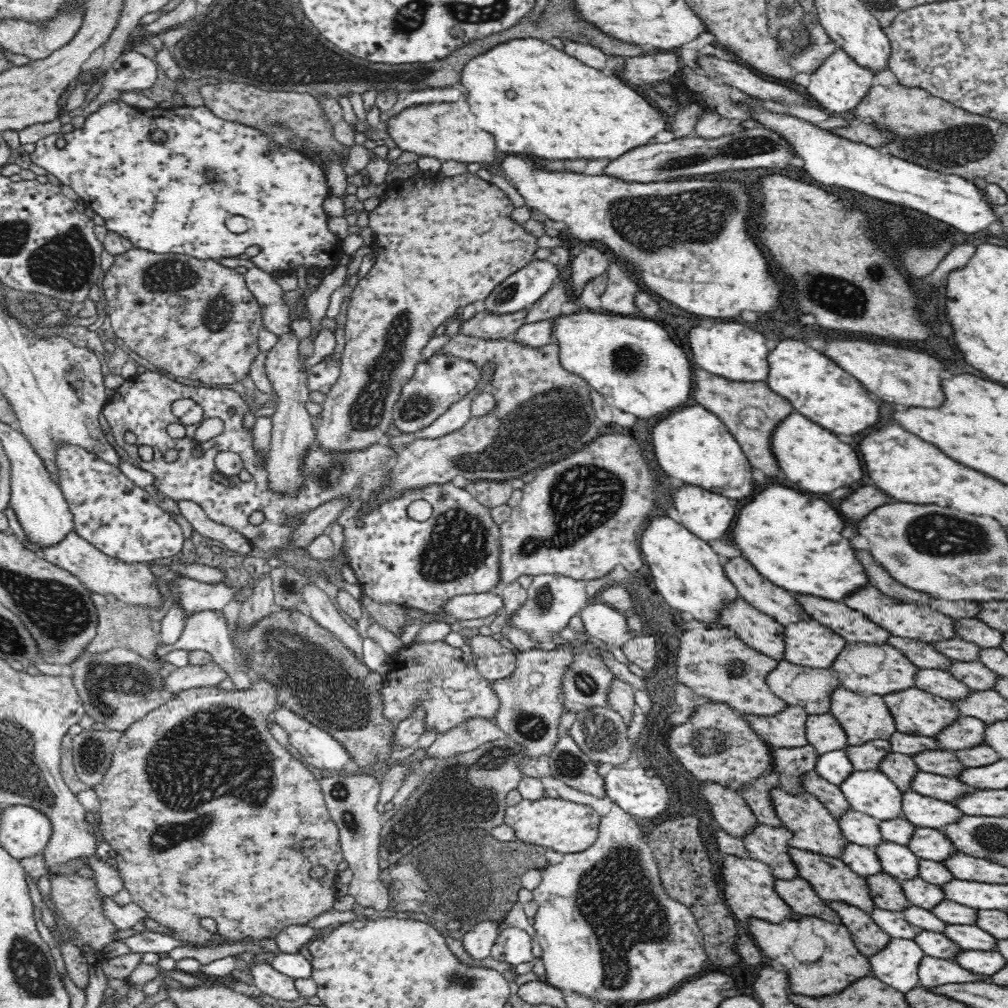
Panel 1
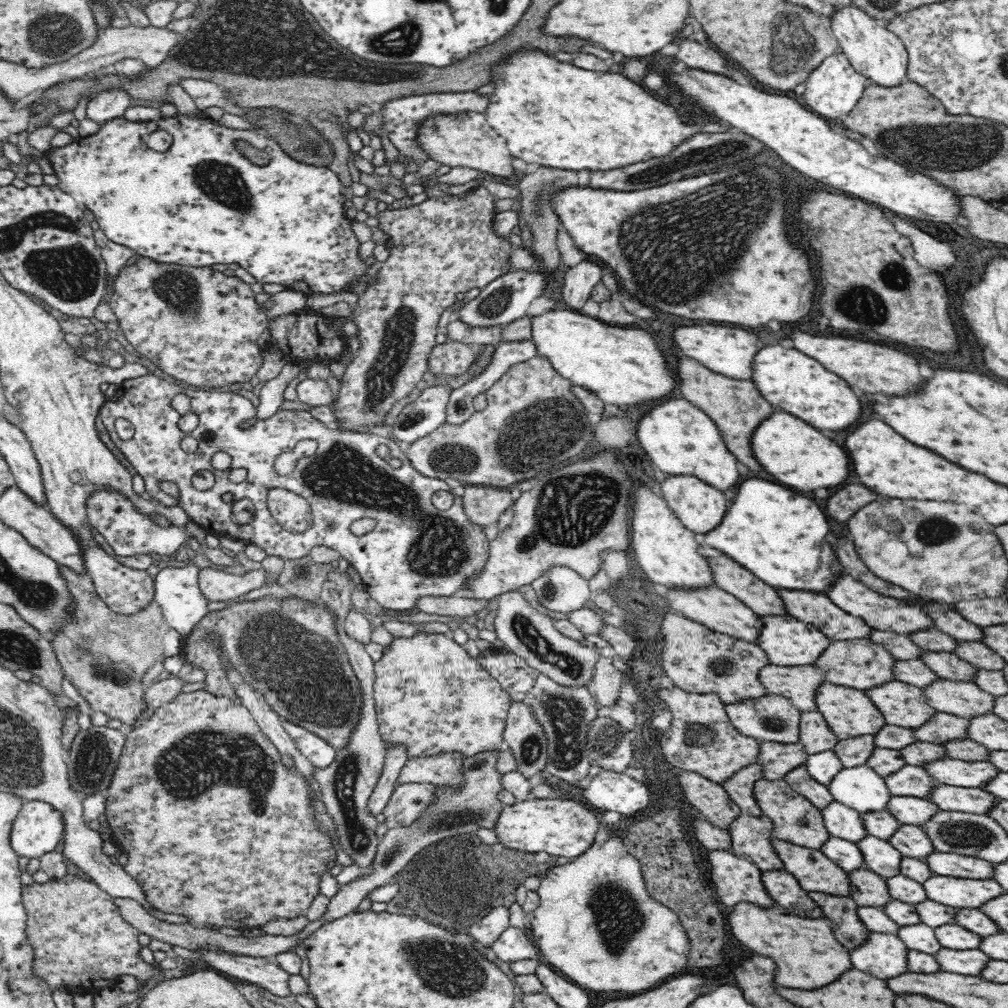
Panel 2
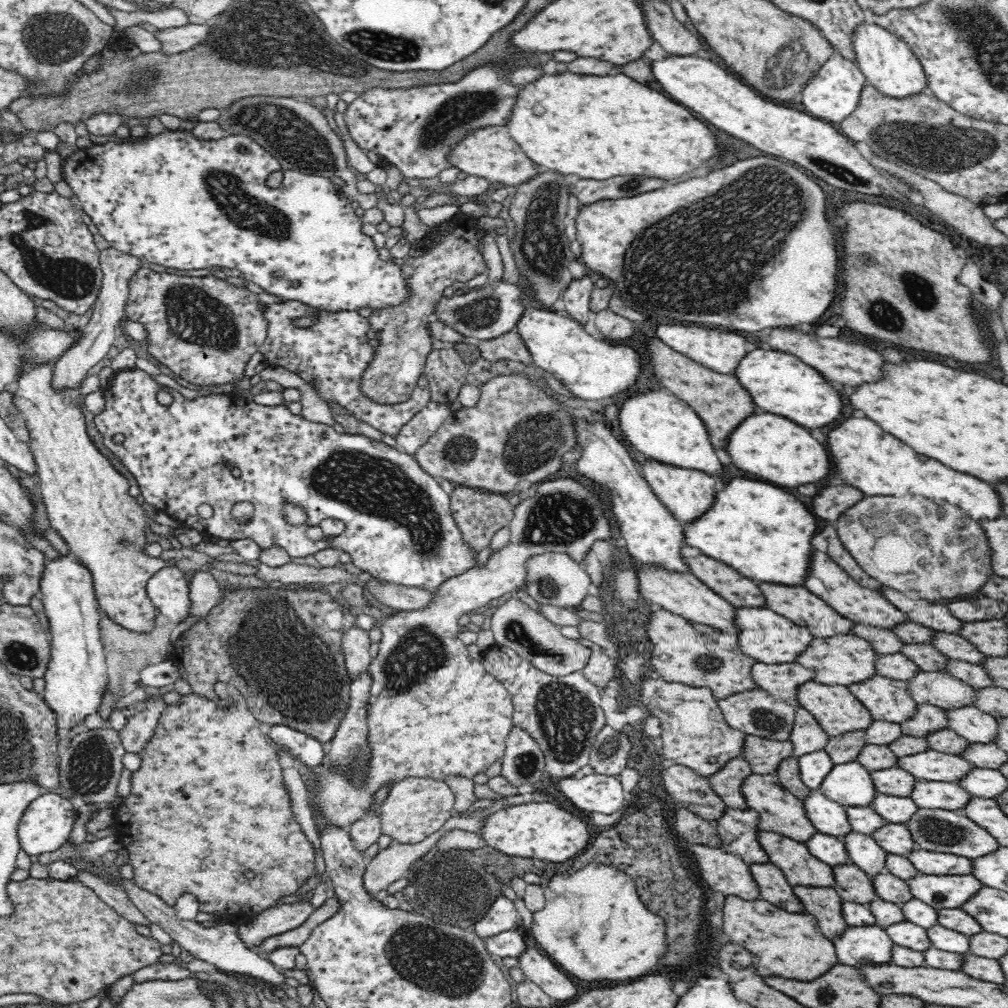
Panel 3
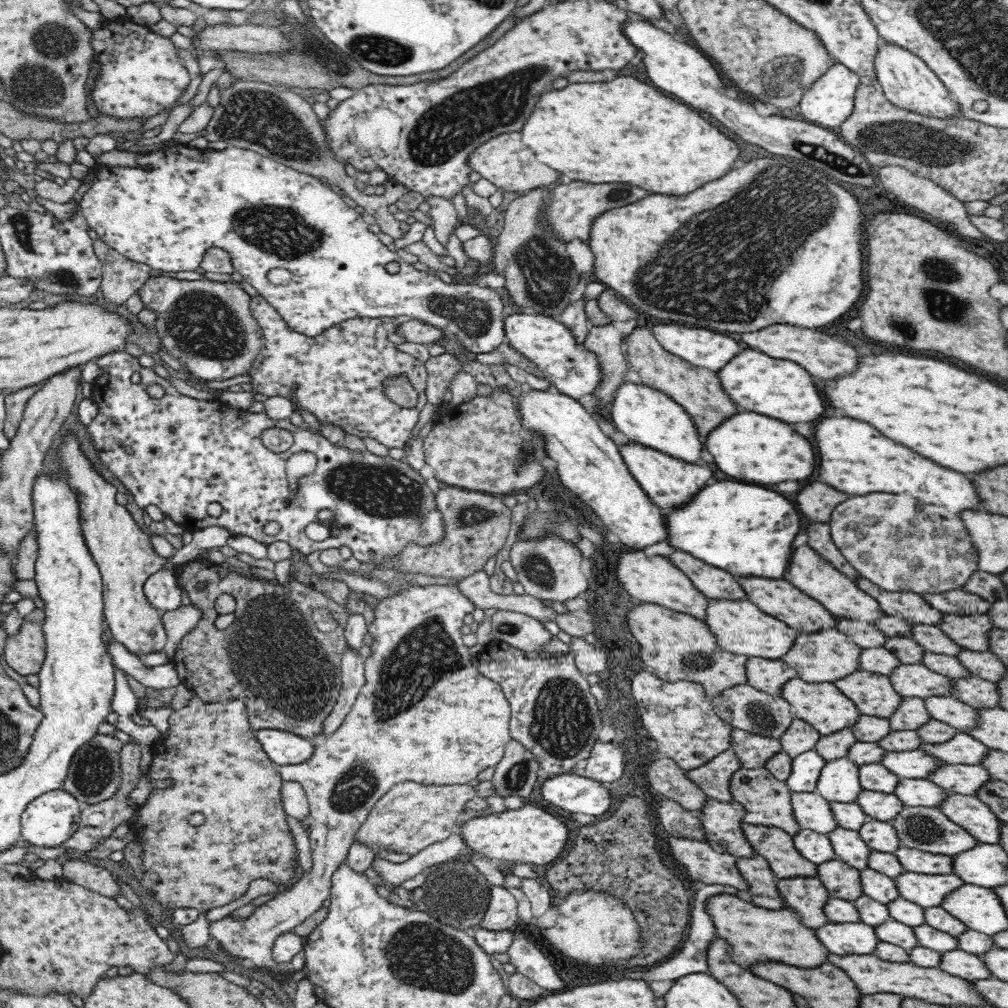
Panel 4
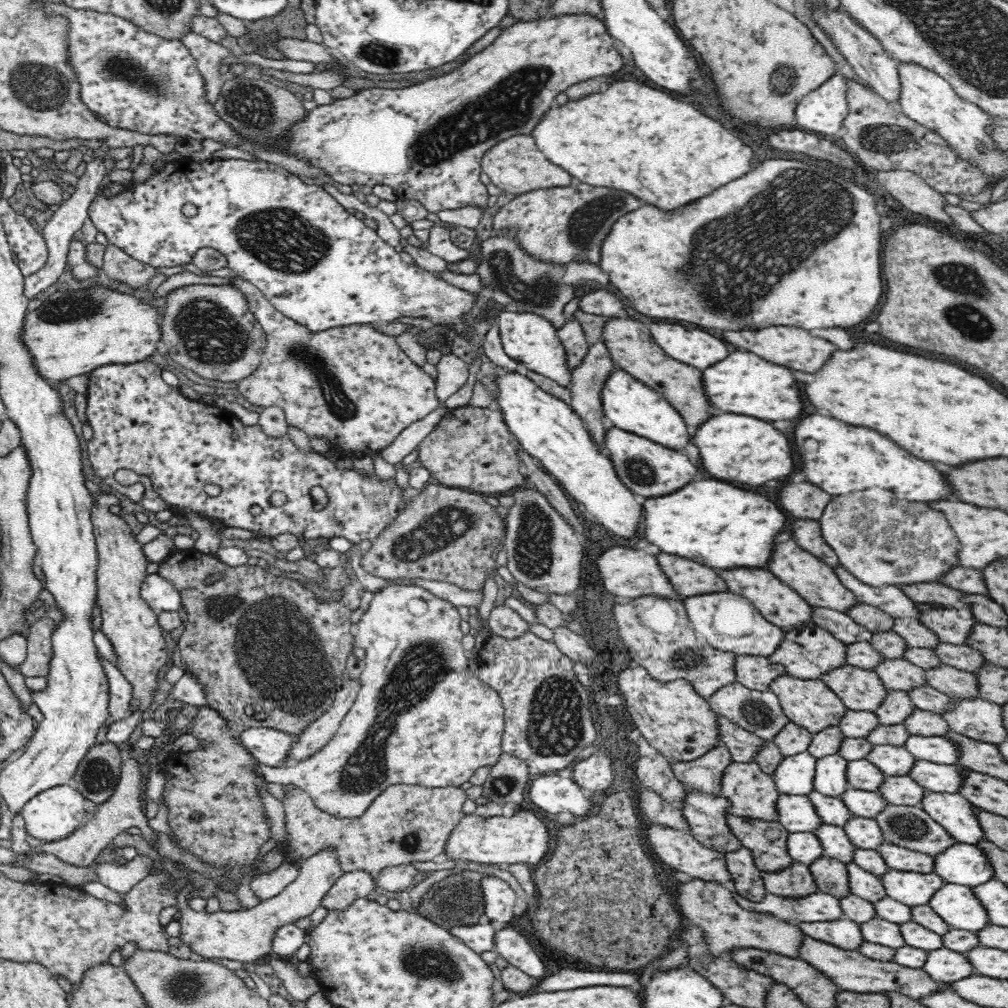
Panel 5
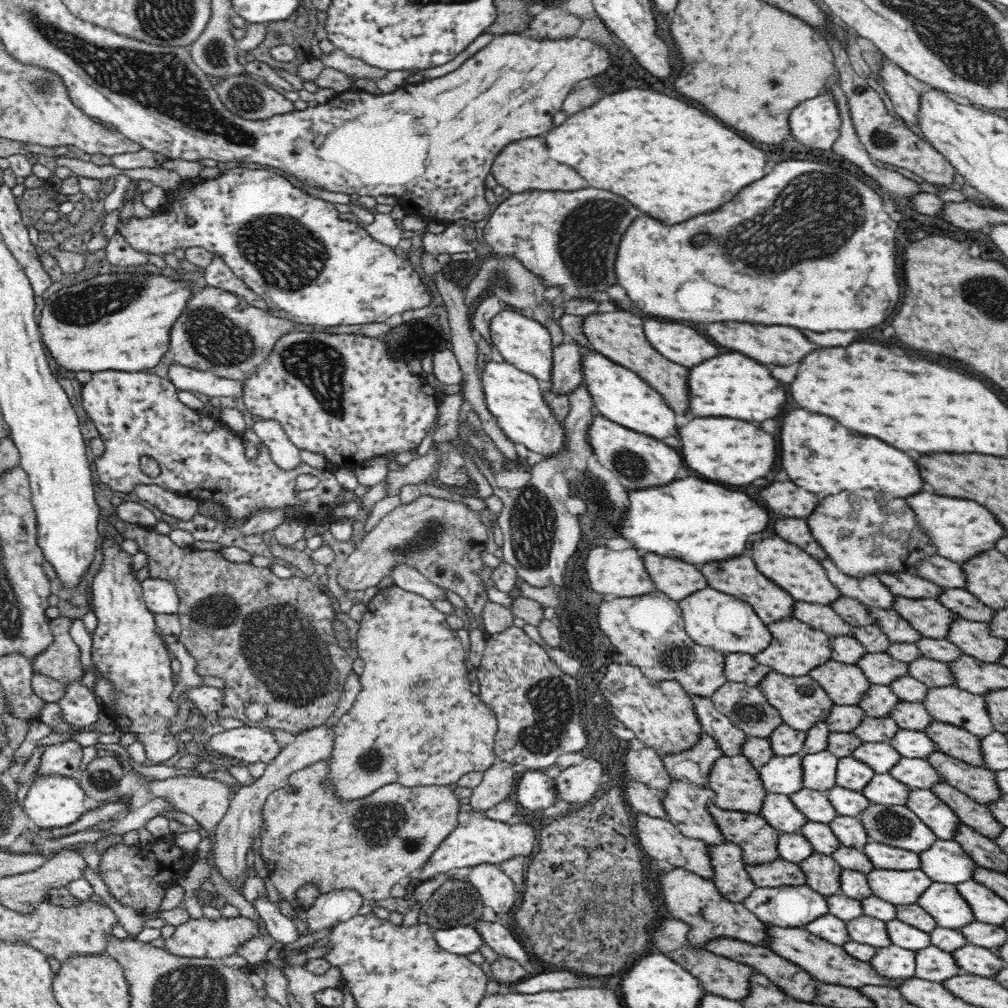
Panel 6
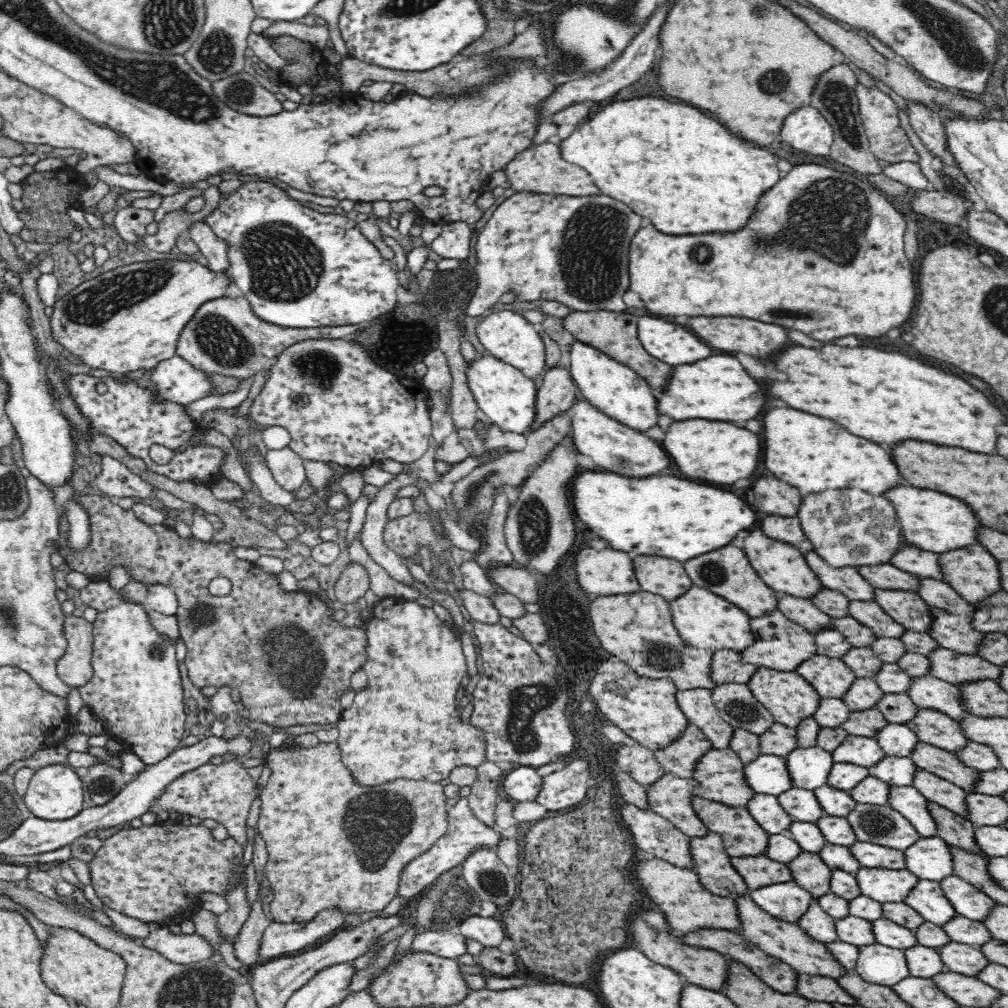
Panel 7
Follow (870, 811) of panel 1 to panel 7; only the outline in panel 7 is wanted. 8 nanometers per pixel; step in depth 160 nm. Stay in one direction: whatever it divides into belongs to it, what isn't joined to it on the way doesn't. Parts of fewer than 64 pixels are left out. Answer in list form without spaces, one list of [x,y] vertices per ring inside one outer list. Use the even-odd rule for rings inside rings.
[[[796,748],[788,756],[787,767],[792,777],[793,787],[815,791],[827,784],[834,759],[830,752],[814,748]]]

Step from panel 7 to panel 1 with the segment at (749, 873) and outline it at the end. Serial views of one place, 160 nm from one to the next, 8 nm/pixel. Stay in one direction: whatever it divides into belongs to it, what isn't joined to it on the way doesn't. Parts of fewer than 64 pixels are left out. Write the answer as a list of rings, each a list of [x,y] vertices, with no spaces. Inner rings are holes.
[[[840,901],[828,903],[830,908],[840,915],[843,925],[850,931],[854,943],[862,955],[868,957],[876,955],[890,943],[891,936],[884,932],[873,921],[871,915],[861,908]]]

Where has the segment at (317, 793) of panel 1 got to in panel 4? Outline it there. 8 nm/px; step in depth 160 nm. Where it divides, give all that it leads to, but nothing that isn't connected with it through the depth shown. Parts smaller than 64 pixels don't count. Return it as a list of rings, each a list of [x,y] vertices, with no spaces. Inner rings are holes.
[[[193,696],[188,700],[187,705],[179,710],[172,711],[168,719],[169,727],[167,735],[160,743],[156,742],[153,747],[151,764],[149,765],[148,776],[150,783],[164,778],[172,778],[174,784],[168,788],[152,788],[149,795],[142,805],[135,807],[136,821],[130,823],[131,832],[136,834],[142,845],[142,865],[141,874],[156,872],[158,880],[150,886],[151,894],[166,908],[197,908],[200,912],[207,912],[211,908],[218,908],[229,902],[241,899],[247,893],[249,884],[256,879],[268,879],[274,883],[279,890],[286,889],[295,880],[298,874],[295,866],[298,865],[298,854],[294,837],[290,831],[287,814],[283,807],[281,797],[281,786],[283,780],[280,773],[275,769],[276,764],[270,760],[266,751],[262,748],[257,734],[251,728],[249,716],[245,702],[241,698],[234,698],[234,702],[204,702],[199,696]],[[196,813],[203,814],[205,820],[199,825],[190,823],[190,816]]]

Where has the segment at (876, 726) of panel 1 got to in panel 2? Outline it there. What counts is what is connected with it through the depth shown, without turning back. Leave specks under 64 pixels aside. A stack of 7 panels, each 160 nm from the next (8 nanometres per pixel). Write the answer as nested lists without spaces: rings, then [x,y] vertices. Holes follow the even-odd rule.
[[[824,681],[822,686],[818,687],[816,698],[817,710],[825,716],[828,726],[839,740],[850,740],[866,735],[876,736],[875,734],[878,734],[887,723],[878,707],[863,690]]]

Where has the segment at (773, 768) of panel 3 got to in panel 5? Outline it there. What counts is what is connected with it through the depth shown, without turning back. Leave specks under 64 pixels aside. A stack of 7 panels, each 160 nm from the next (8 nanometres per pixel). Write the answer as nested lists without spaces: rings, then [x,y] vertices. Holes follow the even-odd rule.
[[[718,716],[720,742],[731,752],[734,762],[755,762],[758,752],[764,748],[766,741],[757,734]]]

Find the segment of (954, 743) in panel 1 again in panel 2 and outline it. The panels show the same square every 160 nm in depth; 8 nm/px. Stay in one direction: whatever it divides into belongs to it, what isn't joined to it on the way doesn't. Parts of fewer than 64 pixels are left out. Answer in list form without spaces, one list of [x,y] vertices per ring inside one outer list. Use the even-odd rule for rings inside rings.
[[[937,712],[924,726],[915,730],[915,735],[918,741],[944,746],[948,742],[968,740],[969,726],[969,718]]]

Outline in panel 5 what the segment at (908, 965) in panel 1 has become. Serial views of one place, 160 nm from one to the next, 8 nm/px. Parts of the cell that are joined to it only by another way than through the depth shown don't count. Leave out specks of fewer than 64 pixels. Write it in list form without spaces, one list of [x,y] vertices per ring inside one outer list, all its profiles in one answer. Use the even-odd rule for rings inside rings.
[[[846,918],[833,921],[802,922],[799,923],[799,927],[814,941],[826,942],[842,950],[860,951],[860,947],[866,942],[860,925]]]

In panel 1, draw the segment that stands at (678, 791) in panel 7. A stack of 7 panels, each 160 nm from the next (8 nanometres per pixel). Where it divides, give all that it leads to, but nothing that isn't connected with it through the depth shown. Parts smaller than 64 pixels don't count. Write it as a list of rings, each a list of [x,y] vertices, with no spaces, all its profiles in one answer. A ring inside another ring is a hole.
[[[760,823],[743,839],[747,852],[754,860],[759,860],[771,866],[776,879],[794,880],[799,876],[799,870],[790,856],[789,840],[793,837],[786,827],[771,827]]]

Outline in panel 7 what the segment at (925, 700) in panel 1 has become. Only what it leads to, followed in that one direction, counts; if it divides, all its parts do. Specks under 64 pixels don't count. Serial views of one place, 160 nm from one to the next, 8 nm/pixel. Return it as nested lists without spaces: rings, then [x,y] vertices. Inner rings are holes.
[[[814,655],[797,668],[822,699],[842,699],[857,679],[854,671],[842,660]]]

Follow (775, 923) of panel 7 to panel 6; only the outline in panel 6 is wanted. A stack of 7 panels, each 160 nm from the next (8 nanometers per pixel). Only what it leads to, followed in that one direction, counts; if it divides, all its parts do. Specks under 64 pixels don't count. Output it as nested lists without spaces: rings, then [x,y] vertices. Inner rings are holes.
[[[767,925],[767,931],[771,936],[772,944],[769,948],[774,953],[786,958],[790,962],[797,964],[800,968],[806,970],[820,983],[840,984],[840,986],[850,986],[850,988],[862,988],[863,986],[892,986],[899,988],[911,978],[888,978],[882,972],[878,972],[873,966],[872,961],[864,962],[850,956],[843,946],[838,946],[827,942],[823,938],[812,934],[803,927],[782,928],[774,925]]]

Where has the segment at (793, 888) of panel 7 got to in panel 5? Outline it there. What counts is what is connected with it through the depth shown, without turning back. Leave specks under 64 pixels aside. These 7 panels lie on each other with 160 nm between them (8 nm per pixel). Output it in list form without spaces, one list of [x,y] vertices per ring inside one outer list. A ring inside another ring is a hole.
[[[735,891],[733,897],[745,909],[769,912],[786,922],[794,924],[814,921],[833,921],[844,918],[840,899],[818,891],[801,899],[784,899],[766,893],[762,902],[752,902]]]

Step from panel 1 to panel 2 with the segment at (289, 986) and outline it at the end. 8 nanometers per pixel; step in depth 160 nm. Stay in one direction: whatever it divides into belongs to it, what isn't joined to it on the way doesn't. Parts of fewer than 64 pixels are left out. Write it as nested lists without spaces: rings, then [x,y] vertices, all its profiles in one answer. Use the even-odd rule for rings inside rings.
[[[222,952],[196,953],[198,962],[205,968],[225,972],[239,981],[266,988],[276,996],[288,996],[290,976],[278,967],[273,959],[233,956]]]

